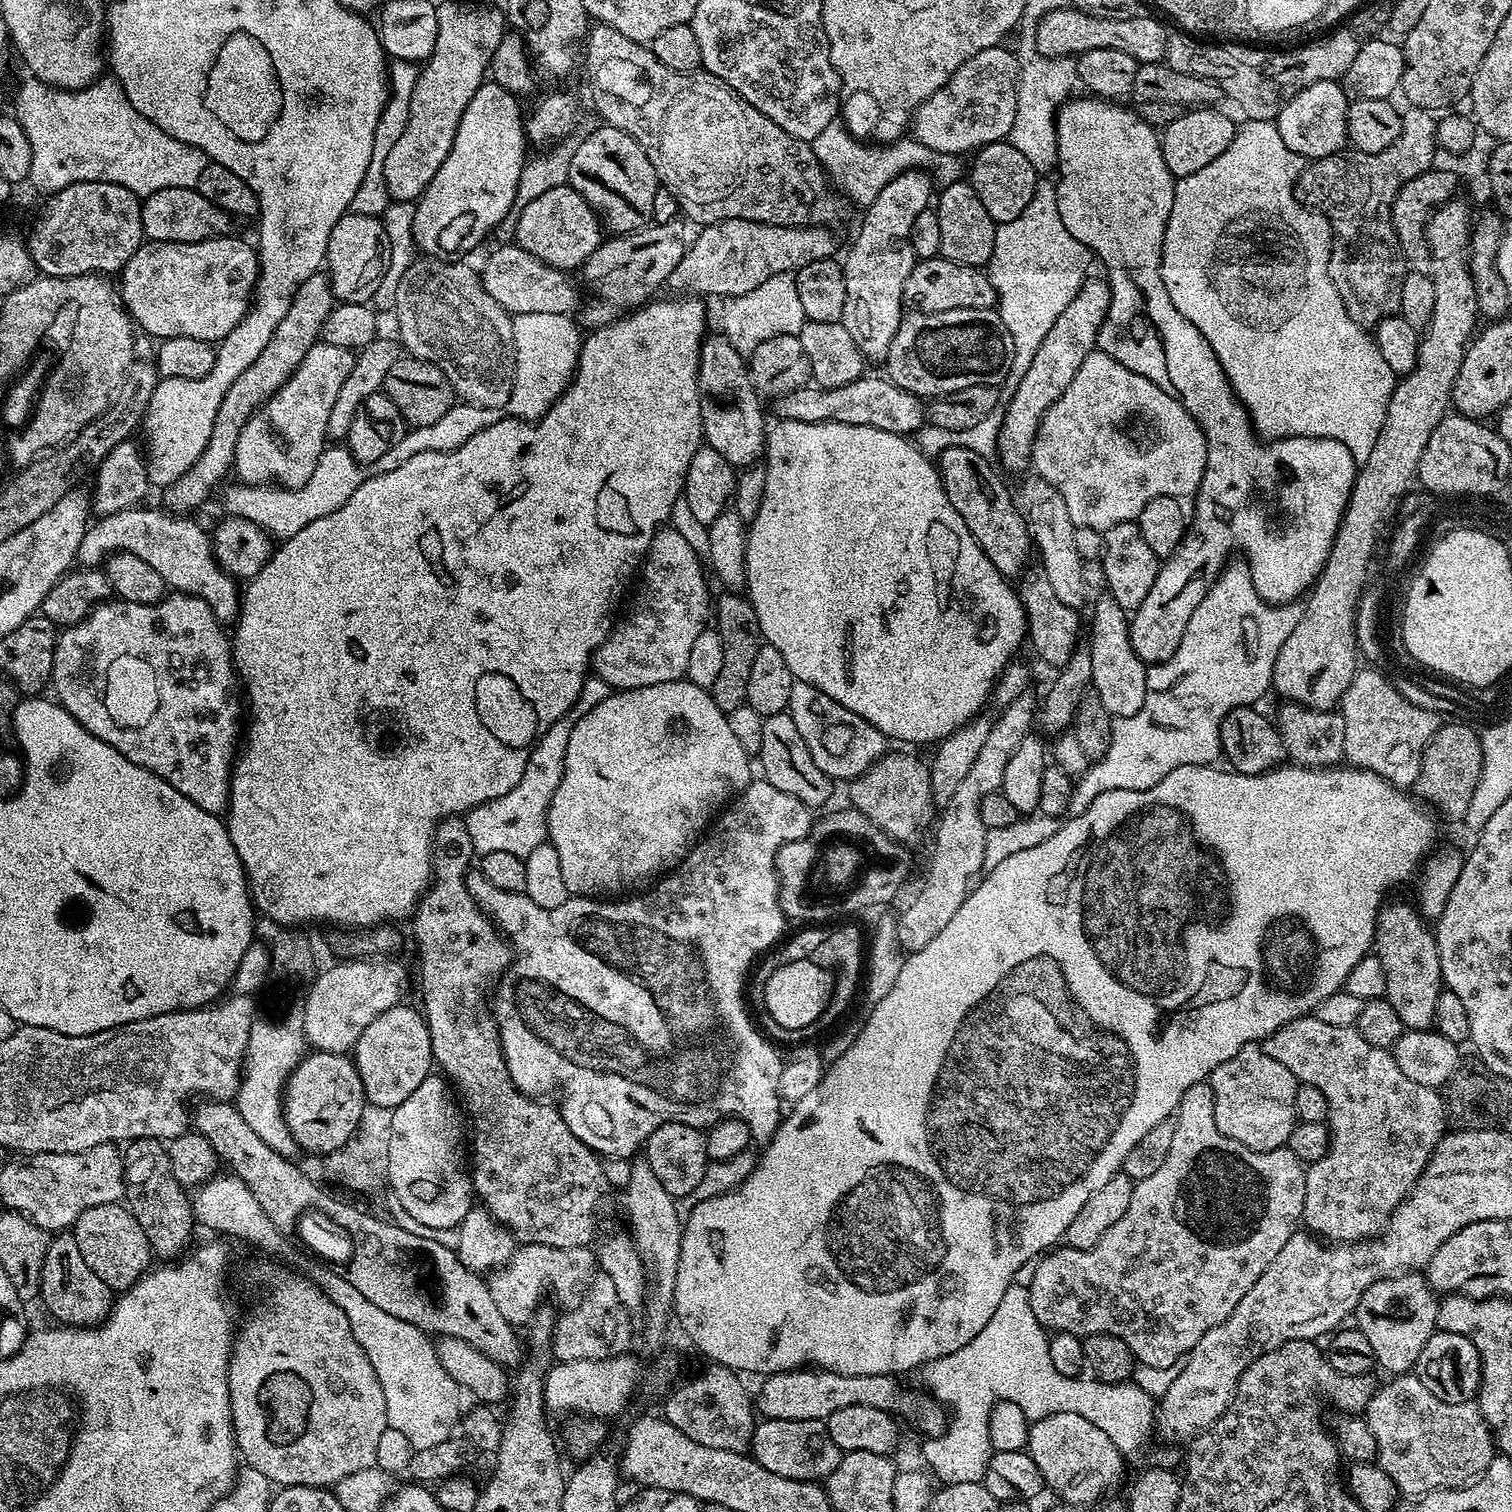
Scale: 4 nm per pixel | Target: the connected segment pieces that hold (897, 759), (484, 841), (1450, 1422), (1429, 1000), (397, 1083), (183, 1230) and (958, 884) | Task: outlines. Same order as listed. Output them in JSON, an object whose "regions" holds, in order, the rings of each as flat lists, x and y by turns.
{"regions":[[[889,750,879,760,872,761,860,775,847,781,847,803,856,808,874,826,878,826,891,840,909,842,916,840,924,832,924,827,934,820,934,805,932,803,932,783,930,768,916,756,908,752]],[[564,720,554,722,554,726,550,726,550,730,546,730,546,734,541,736,528,752,528,760,524,764,524,773,519,782,506,794,502,794,502,798,479,804,467,813,466,827,471,851,485,856,494,854,494,850,502,850,505,854,523,858,530,854,530,850,545,843,550,798,554,798,554,790,558,790,558,782,562,782,564,773,568,730,569,725]],[[1414,1374,1389,1380,1385,1388,1375,1389,1366,1419,1376,1443,1375,1463,1390,1474,1401,1497,1419,1498,1430,1490,1463,1488,1485,1472,1498,1449,1492,1429,1480,1415,1479,1403,1442,1402]],[[1400,900,1381,907,1376,919,1374,954,1382,962,1382,970,1386,970,1384,996,1402,1018,1405,1029,1428,1030,1436,1022,1444,975,1433,929,1429,925,1427,928,1425,917,1413,905,1412,908]],[[397,1006,380,1013,362,1030,354,1045,356,1073,364,1083,364,1094,369,1105,391,1110,398,1107,433,1071,432,1043,428,1021,419,1011]],[[151,1138,133,1140,123,1149,124,1200,126,1207,137,1219,155,1251,176,1252,192,1236,194,1217,185,1189,170,1170,168,1149,161,1141]],[[1025,690,1021,696,1014,698,1014,702,1003,705,999,711,1000,717,992,720,992,729,990,734,986,734,981,752,974,758,974,766,970,766,970,771,966,773,966,778,962,778,954,798,943,805,941,812,944,813,941,816,939,813,935,821,936,841,932,844,928,877,925,878,920,893,909,902,908,909,898,919,896,939,901,949,909,953,917,952,932,939,938,938,938,933,950,923,954,914,958,914,958,906,962,906,978,877,985,871,984,854,988,829,984,827,980,806,988,794,1000,791,1002,774,1006,774,1006,762,1010,762,1010,754,1014,754,1014,750,1018,750,1018,742,1022,742,1022,738,1033,731,1034,721,1038,716,1038,700,1031,696,1031,691]]]}

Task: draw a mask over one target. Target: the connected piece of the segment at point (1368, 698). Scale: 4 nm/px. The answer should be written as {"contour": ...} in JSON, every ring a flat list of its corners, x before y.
{"contour":[[1372,666,1366,668,1365,672,1364,669,1357,671,1356,677,1350,682,1343,700,1338,705,1339,711,1344,713,1346,722,1344,760,1353,768,1365,768,1378,774,1382,779,1390,781,1397,788,1407,789,1416,783,1418,770,1422,766,1422,754,1430,738,1439,730,1442,723,1441,717,1435,712,1410,702,1400,693,1395,683,1391,684,1383,676,1383,671]]}

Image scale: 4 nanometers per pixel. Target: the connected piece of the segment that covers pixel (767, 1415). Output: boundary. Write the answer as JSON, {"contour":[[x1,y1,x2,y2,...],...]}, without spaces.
{"contour":[[805,1366,793,1372,773,1372,759,1381,760,1393,755,1393,754,1408,765,1420,822,1420,827,1421,834,1410,845,1406,874,1406,883,1412,895,1409,900,1400,900,1388,891,1376,847,1376,828,1372,825,1368]]}

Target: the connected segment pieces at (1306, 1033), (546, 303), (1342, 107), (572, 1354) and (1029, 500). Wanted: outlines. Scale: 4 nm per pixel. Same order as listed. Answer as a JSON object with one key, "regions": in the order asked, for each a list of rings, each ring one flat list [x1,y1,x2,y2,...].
{"regions":[[[1314,1014,1286,1022,1286,1026,1262,1041,1262,1046,1266,1054,1282,1062,1299,1083,1318,1086,1328,1103,1326,1123,1330,1129,1330,1143,1326,1155,1307,1165,1304,1173,1303,1227,1328,1242,1363,1242,1379,1236,1388,1227,1396,1208,1408,1197,1438,1142,1446,1134,1450,1120,1446,1115,1445,1097,1435,1088,1423,1088,1418,1082,1410,1082,1391,1051,1370,1046,1355,1027,1329,1026]],[[509,242,488,256,480,272,486,294,509,314,572,314,577,311,576,284,563,268,550,268,519,244]],[[1334,80,1314,82,1314,86,1306,86,1306,90,1287,100,1276,115,1274,123,1278,134,1282,134,1282,142,1286,142,1286,146,1290,146,1290,150,1294,150,1294,154,1298,154,1305,161,1335,156,1348,144,1350,96,1340,86]],[[603,1274,593,1275,582,1295,571,1305,569,1312,561,1314,552,1324,552,1351,557,1361,561,1360,601,1360,617,1355,620,1348,628,1340,628,1320,626,1310,618,1302,618,1290,614,1290,614,1282]],[[1035,474,1025,475,1024,478,1018,500,1022,505,1035,551,1038,554,1040,551,1039,567,1046,574,1050,587,1062,602,1066,602,1066,606,1077,610,1083,609,1084,595,1088,592,1088,580,1084,577,1084,560,1080,557,1080,544,1076,541,1078,529,1074,522,1070,522,1066,501,1063,500,1062,494,1058,494,1058,490,1054,490,1054,486,1050,486,1050,482,1046,482,1046,478]]]}

